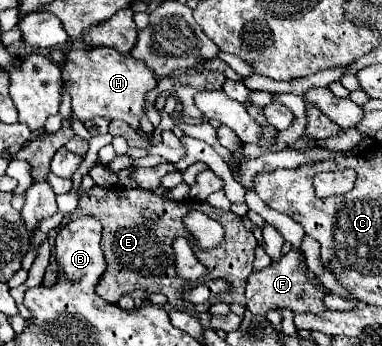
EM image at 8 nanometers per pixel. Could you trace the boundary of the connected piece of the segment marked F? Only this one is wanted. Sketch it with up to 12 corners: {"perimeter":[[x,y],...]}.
{"perimeter":[[303,250],[249,274],[247,308],[319,314],[327,292],[301,272]]}

